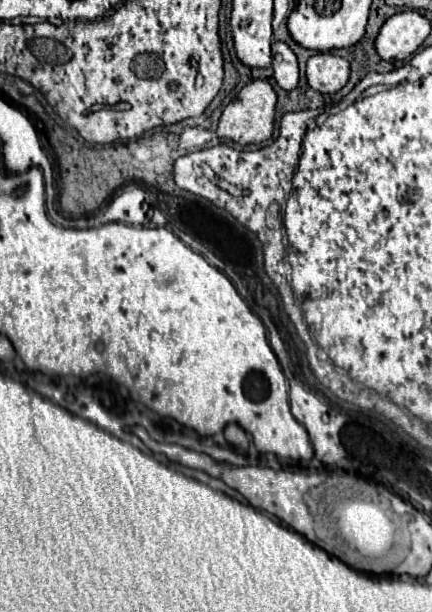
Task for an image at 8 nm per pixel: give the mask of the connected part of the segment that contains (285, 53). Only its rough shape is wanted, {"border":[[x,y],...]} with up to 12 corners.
{"border":[[273,41],[273,71],[281,89],[299,83],[299,63],[293,49]]}

